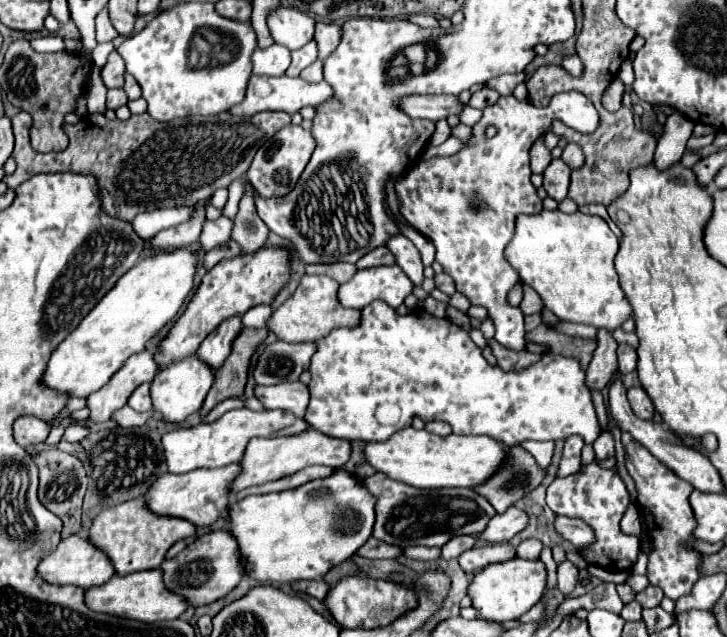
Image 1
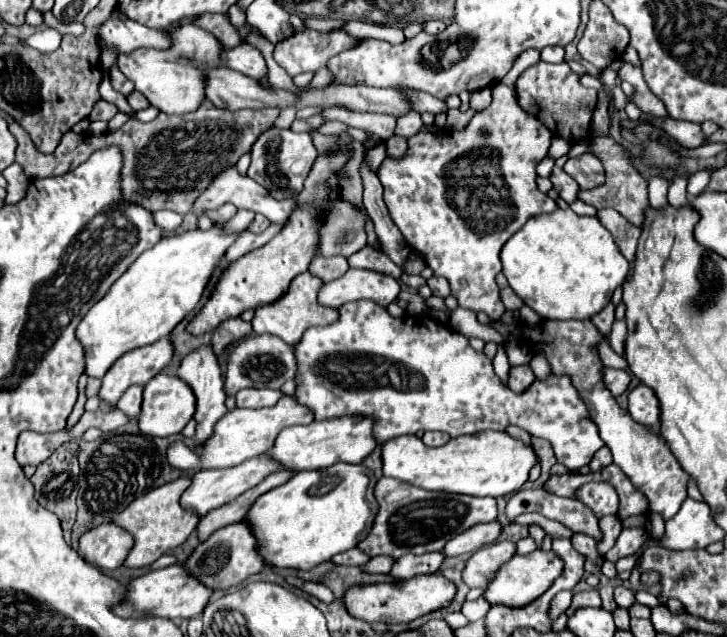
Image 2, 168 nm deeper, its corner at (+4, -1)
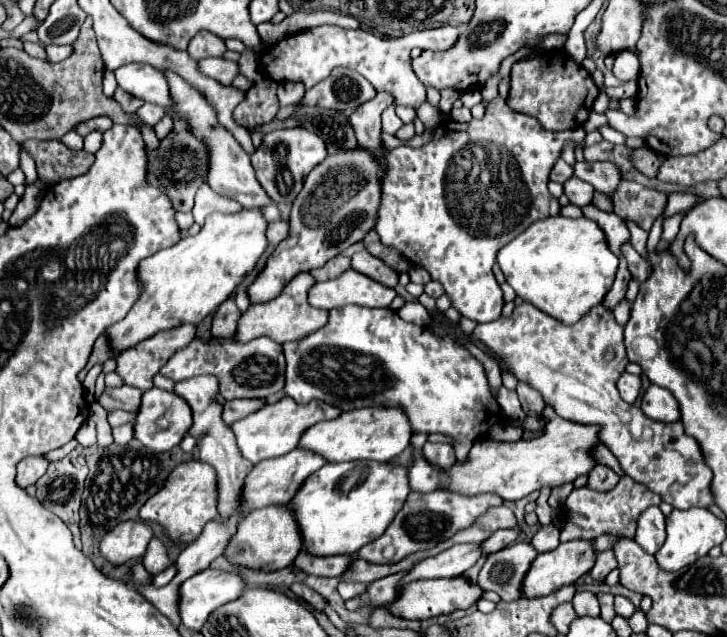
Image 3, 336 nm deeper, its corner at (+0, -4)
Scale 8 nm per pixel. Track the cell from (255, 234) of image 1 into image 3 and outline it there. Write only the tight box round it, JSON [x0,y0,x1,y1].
[267,222,289,246]

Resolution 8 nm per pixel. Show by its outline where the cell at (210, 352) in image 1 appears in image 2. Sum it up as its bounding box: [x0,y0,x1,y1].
[177,345,227,443]

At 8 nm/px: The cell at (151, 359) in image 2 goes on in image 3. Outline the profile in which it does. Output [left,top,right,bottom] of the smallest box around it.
[117,324,195,390]

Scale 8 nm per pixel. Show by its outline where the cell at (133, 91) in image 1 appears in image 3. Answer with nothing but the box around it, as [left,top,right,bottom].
[137,104,167,126]

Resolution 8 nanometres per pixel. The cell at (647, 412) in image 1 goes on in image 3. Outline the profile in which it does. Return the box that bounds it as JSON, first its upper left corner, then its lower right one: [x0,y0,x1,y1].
[641,384,681,422]

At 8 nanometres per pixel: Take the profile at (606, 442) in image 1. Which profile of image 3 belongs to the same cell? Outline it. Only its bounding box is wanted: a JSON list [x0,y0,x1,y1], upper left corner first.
[587,464,619,492]

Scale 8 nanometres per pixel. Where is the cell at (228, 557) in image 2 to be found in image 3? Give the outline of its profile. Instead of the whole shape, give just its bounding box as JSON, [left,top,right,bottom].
[225,504,301,570]

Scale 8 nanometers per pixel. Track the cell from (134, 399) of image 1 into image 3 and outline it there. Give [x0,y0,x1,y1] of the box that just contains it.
[99,386,141,412]

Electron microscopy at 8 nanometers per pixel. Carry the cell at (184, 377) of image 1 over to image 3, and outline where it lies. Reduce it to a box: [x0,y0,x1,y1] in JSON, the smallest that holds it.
[133,388,191,452]

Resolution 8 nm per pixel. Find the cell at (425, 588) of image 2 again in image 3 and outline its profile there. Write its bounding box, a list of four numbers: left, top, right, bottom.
[389,576,483,620]

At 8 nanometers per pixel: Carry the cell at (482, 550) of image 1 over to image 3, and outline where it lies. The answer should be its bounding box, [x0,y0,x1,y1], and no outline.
[477,544,539,600]

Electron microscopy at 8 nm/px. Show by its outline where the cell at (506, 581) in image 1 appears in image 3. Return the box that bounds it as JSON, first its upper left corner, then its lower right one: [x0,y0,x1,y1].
[523,540,597,596]

